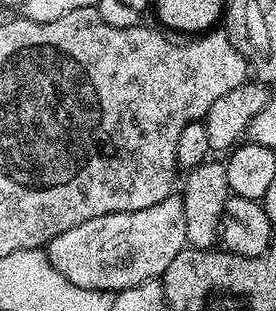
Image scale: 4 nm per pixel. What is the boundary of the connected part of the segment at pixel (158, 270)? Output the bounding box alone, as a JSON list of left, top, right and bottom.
[47,194,186,294]

